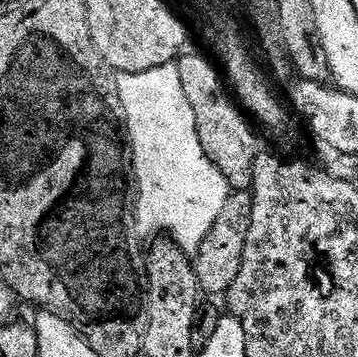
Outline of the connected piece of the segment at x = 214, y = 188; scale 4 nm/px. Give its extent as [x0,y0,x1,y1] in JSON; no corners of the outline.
[115,63,231,255]

